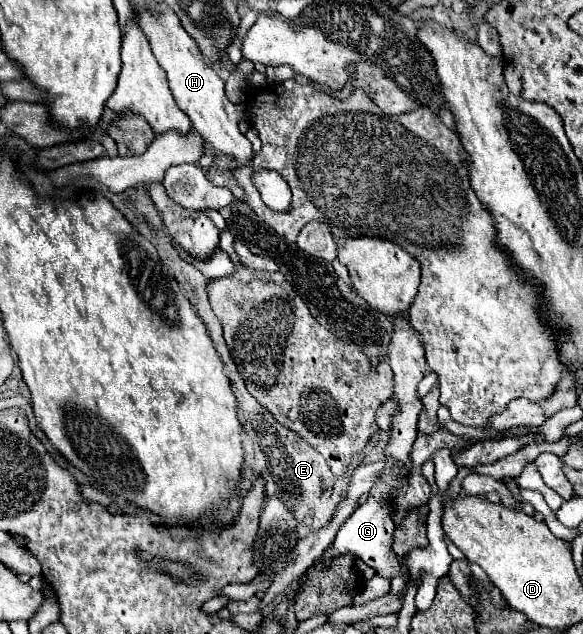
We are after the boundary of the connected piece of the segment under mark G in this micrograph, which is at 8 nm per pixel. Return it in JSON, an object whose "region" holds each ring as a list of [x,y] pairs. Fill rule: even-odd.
{"region":[[[401,469],[397,473],[387,475],[385,479],[377,481],[373,485],[373,489],[369,491],[369,499],[365,505],[357,507],[353,511],[353,515],[345,521],[345,525],[341,525],[341,529],[337,531],[337,537],[333,541],[333,545],[329,545],[329,549],[325,549],[323,557],[319,559],[321,565],[329,565],[329,561],[333,561],[333,557],[341,557],[341,555],[351,555],[353,559],[361,559],[365,561],[369,567],[375,569],[377,575],[385,577],[385,579],[393,579],[395,575],[401,575],[403,571],[403,557],[399,557],[393,551],[393,523],[391,523],[391,513],[393,513],[393,505],[391,505],[391,495],[393,491],[399,487],[399,479],[403,475],[407,475],[407,469]]]}

